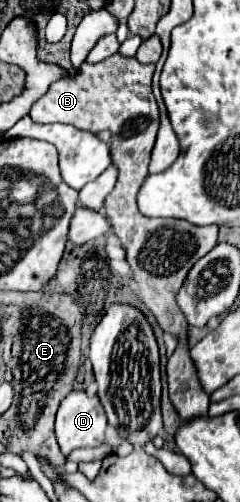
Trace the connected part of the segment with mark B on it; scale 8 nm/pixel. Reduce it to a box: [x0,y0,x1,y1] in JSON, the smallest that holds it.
[30,53,218,421]

